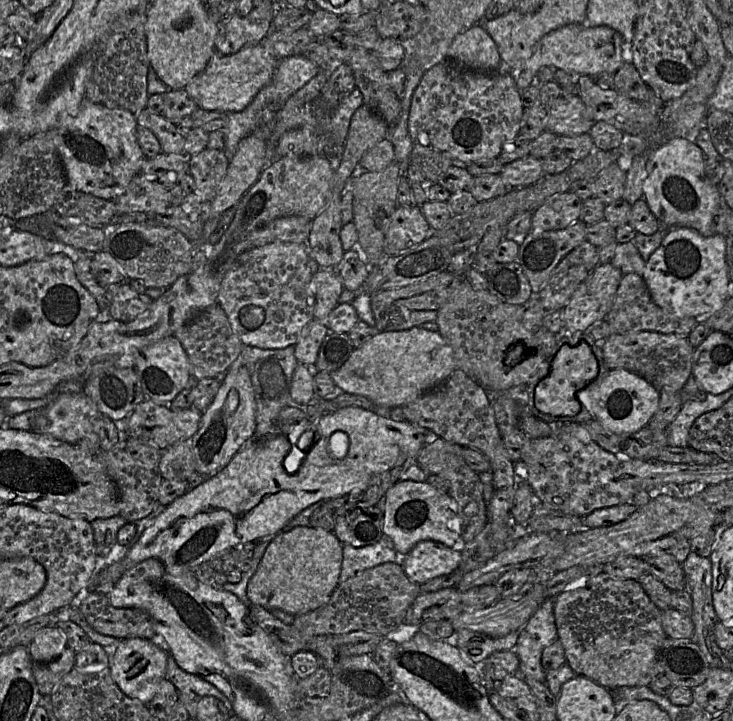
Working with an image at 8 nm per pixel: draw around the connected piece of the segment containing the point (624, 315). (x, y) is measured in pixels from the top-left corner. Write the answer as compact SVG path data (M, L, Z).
M629 273L622 276L612 308L606 316L606 320L609 324L610 335L653 331L687 337L697 324L695 318L677 318L666 314L652 300L642 276L636 273Z

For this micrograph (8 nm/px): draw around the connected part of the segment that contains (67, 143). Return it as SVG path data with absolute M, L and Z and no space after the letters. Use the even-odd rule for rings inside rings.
M84 101L78 111L53 128L53 142L63 164L67 184L92 196L115 200L134 176L145 157L137 141L137 118L129 110Z

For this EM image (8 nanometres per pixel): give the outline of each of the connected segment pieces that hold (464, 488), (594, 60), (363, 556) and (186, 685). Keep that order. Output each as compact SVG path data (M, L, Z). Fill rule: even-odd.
M427 432L427 443L416 461L428 475L438 475L449 483L448 494L456 501L461 518L460 537L465 543L472 541L487 523L487 505L478 473L463 458L463 446L438 438L433 432Z
M569 24L547 33L539 40L531 57L517 70L515 83L519 91L536 84L536 76L543 67L556 67L572 75L593 77L602 72L615 74L624 62L626 55L619 32L608 26Z
M381 541L364 547L353 547L343 544L343 559L339 583L343 583L367 569L384 563L400 564L401 556L394 548L390 549L385 542Z
M169 654L166 668L166 679L172 682L179 693L194 692L200 697L215 697L223 703L228 703L226 696L215 686L197 675L190 674L179 667L174 657Z

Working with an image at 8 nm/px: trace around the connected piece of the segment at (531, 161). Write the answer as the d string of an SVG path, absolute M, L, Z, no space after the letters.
M528 155L505 164L500 176L509 188L530 186L545 175L542 168L542 160Z

